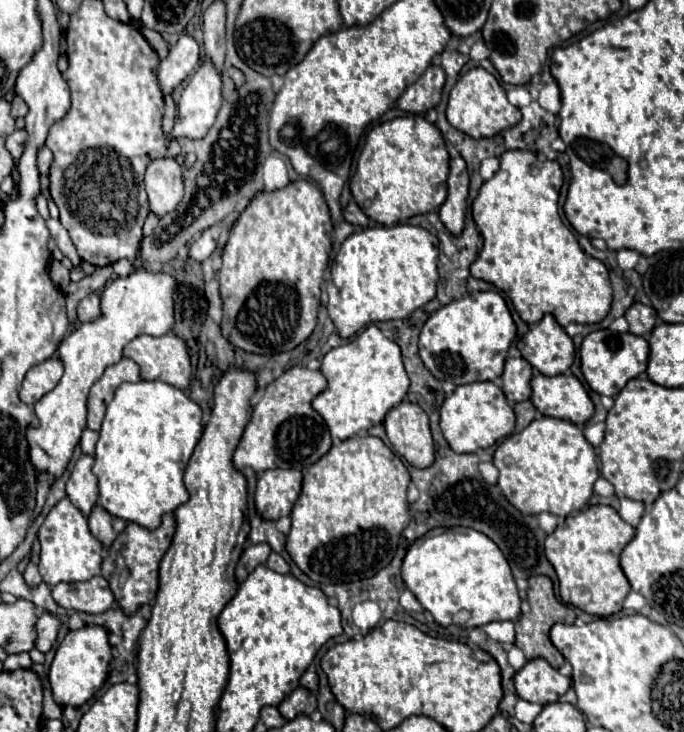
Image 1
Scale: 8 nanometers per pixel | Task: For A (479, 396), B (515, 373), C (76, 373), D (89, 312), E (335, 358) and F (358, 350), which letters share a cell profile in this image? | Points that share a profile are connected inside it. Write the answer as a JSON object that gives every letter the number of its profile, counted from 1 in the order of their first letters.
{"A":1,"B":2,"C":3,"D":4,"E":5,"F":5}

